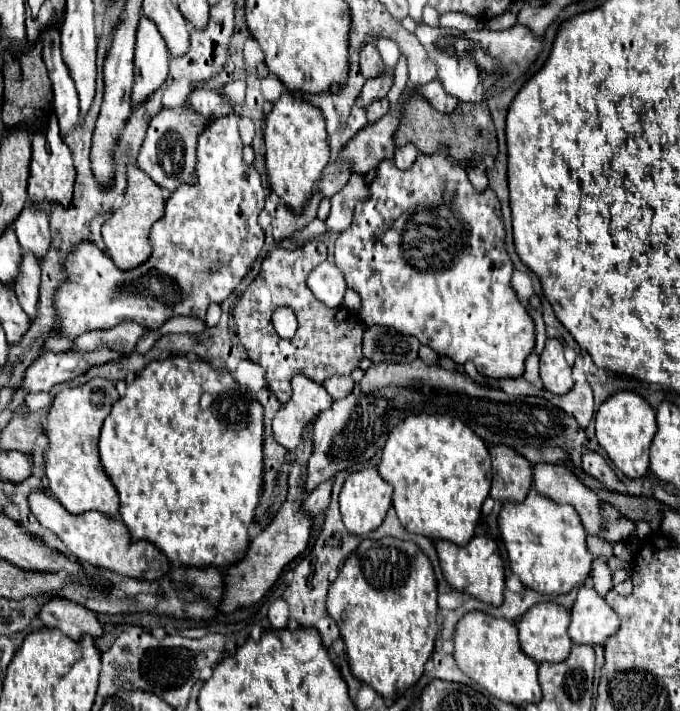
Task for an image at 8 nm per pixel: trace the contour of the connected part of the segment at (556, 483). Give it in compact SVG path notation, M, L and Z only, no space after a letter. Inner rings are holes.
M535 463L533 465L533 483L535 483L535 489L541 495L551 497L557 503L569 503L569 505L573 505L575 511L579 513L579 517L581 517L587 533L599 535L599 537L603 537L609 543L615 543L615 541L635 541L637 539L637 533L635 533L635 527L633 527L631 521L623 519L623 521L617 521L617 523L609 523L607 519L603 519L599 515L599 499L597 499L597 495L589 487L585 487L575 477L575 473L569 467L565 467L565 465L549 465L549 463Z

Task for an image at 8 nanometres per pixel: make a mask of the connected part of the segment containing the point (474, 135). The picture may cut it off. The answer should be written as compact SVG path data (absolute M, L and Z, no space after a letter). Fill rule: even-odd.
M411 93L405 109L403 109L403 121L399 121L399 129L395 133L395 145L401 147L405 143L415 143L419 153L437 153L439 145L449 147L449 155L457 161L481 161L483 157L495 157L497 155L497 137L495 127L491 121L491 113L487 109L487 103L459 103L453 111L453 115L443 115L435 109L431 109L429 101L423 101L419 93Z

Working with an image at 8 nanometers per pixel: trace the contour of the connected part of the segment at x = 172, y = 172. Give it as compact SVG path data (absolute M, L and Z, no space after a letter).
M187 107L161 109L153 117L147 137L139 149L137 167L143 169L159 187L167 191L175 191L179 185L191 183L193 169L195 169L195 141L207 123L209 119L203 119L197 113L191 113L191 109Z

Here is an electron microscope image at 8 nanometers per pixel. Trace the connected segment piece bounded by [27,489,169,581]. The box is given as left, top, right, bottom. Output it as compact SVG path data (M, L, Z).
M33 489L27 501L29 501L29 509L35 515L35 519L43 527L51 529L65 543L69 553L83 563L89 563L99 569L115 571L131 579L149 579L149 581L161 579L169 571L169 559L155 545L147 541L131 543L129 531L121 519L105 517L99 511L73 515L67 509L63 509L63 505L59 505L59 501L55 501L55 497L51 497L49 491L43 491L43 489Z

